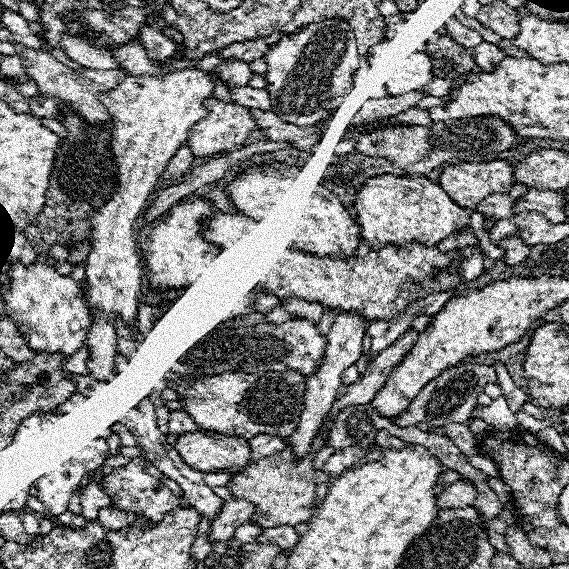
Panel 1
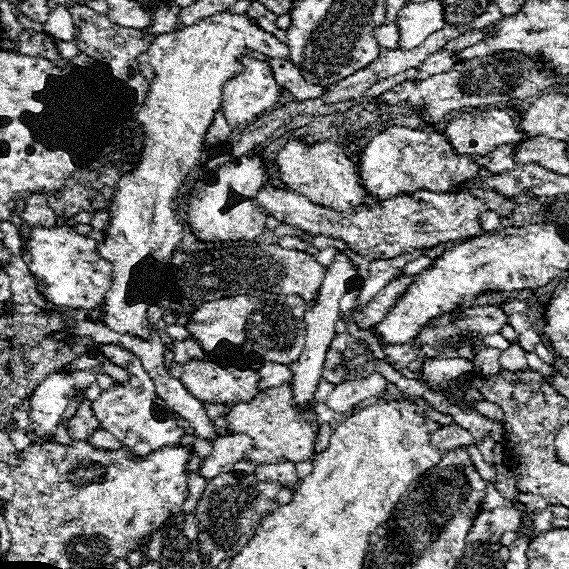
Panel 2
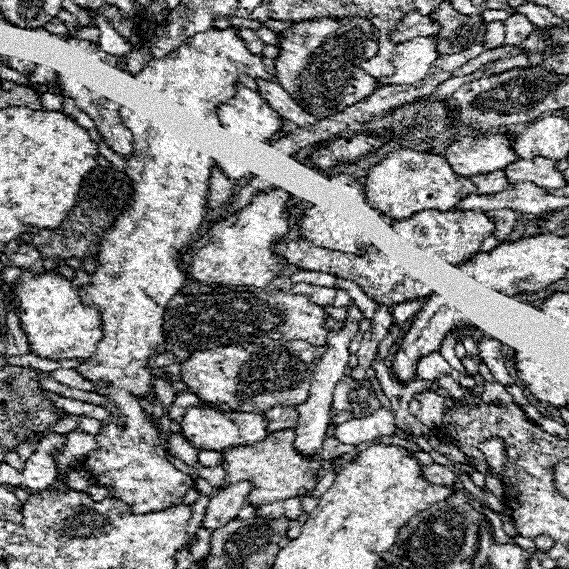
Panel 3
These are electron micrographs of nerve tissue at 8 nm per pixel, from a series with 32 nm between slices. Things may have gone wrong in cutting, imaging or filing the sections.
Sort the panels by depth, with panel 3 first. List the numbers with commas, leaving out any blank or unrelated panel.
3, 2, 1

